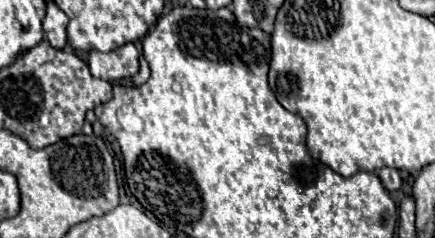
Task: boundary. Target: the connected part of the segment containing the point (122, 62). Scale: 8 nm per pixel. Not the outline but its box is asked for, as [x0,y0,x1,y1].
[88,43,140,81]

